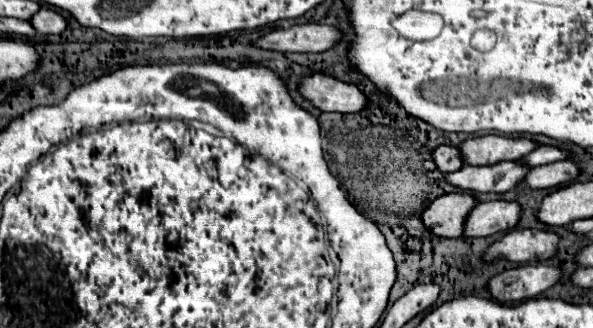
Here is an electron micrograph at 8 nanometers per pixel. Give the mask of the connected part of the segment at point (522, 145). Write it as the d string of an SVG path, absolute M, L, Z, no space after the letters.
M478 136L468 138L458 146L460 158L466 166L490 166L504 160L518 160L532 152L538 144L528 138L510 138L510 136Z

